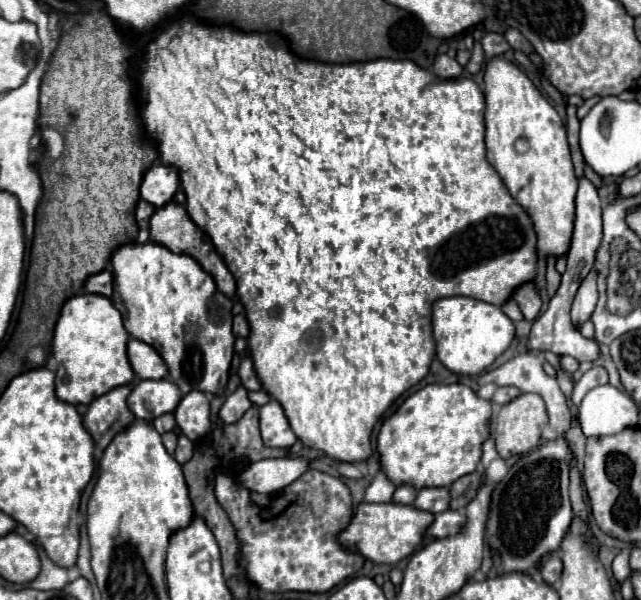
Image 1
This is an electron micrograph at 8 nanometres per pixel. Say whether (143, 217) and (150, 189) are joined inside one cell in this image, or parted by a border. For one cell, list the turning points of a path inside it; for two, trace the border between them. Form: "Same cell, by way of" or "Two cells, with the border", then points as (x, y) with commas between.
Two cells, with the border (140, 199), (149, 201), (149, 204), (153, 204), (153, 206), (156, 206), (156, 208)

